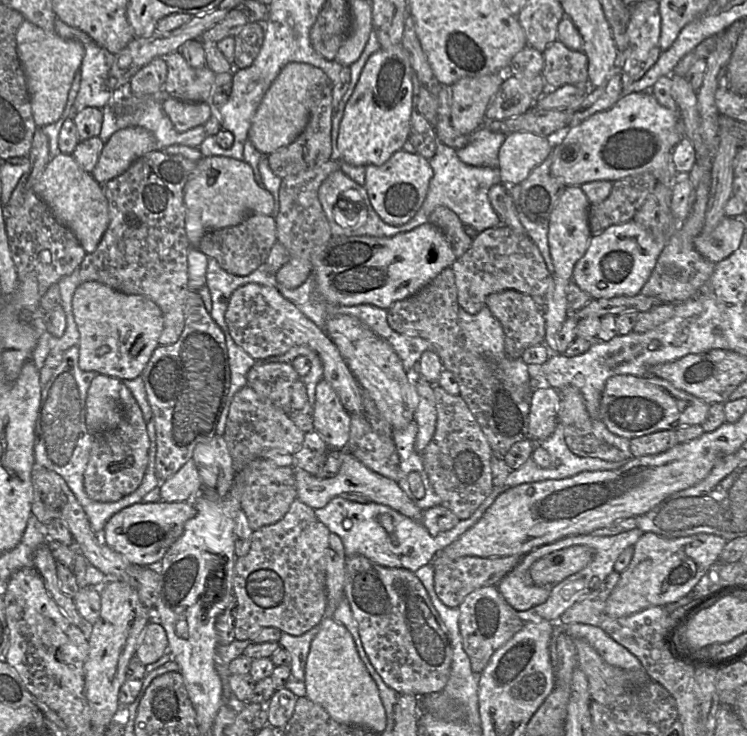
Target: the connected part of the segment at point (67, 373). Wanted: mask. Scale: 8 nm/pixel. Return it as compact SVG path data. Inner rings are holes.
M78 346L70 347L63 353L63 359L61 363L54 370L51 379L48 381L48 383L42 387L41 401L35 425L34 458L36 464L48 470L54 471L55 473L57 473L62 477L62 479L65 481L69 489L76 497L78 503L84 509L90 521L92 530L95 533L100 534L101 537L105 524L113 515L115 515L116 513L118 513L119 511L121 511L126 507L132 506L140 502L144 503L159 502L161 501L161 492L159 486L159 479L155 474L156 430L155 430L155 422L152 418L147 424L147 433L150 439L150 447L148 451L149 461L140 486L133 493L115 502L94 501L91 498L89 498L89 496L86 494L83 484L84 472L90 458L92 443L96 435L88 430L85 422L86 397L90 384L97 375L98 375L97 372L93 371L84 372L80 369Z

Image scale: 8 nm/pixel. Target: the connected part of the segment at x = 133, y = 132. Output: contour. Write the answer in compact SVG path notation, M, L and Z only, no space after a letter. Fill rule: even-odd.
M127 127L115 132L100 154L91 176L100 184L124 173L143 155L157 150L154 135L142 127Z

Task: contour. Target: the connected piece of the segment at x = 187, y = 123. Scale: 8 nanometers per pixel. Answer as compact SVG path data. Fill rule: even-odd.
M163 96L161 106L179 133L203 126L215 113L210 102L183 102L169 96Z

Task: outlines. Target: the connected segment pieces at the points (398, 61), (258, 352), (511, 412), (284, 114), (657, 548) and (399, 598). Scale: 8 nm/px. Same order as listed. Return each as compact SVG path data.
M401 43L387 49L380 48L368 58L340 122L337 137L340 161L354 166L380 166L402 149L410 132L412 71Z
M255 283L237 288L230 296L224 314L230 336L236 345L256 361L286 353L294 346L305 346L314 351L323 367L323 379L336 392L345 410L362 414L361 386L349 370L338 349L327 334L281 295L275 287Z
M449 267L414 295L393 303L387 309L387 322L395 332L423 338L433 345L443 369L453 373L460 396L475 417L492 451L504 456L514 443L529 438L528 418L533 391L538 387L550 386L533 379L529 384L516 385L494 361L468 351L458 324L458 310L454 273Z
M289 62L279 72L265 93L251 121L247 139L262 154L269 155L292 143L305 129L311 111L330 80L310 64Z
M653 532L643 533L634 545L634 555L605 604L605 612L612 618L633 615L653 606L677 602L686 596L709 568L719 560L728 541L714 535L699 533L668 539Z
M362 555L349 556L345 560L344 597L357 623L363 649L387 686L399 694L416 696L443 690L453 654L450 633L414 573L405 568L383 567Z

